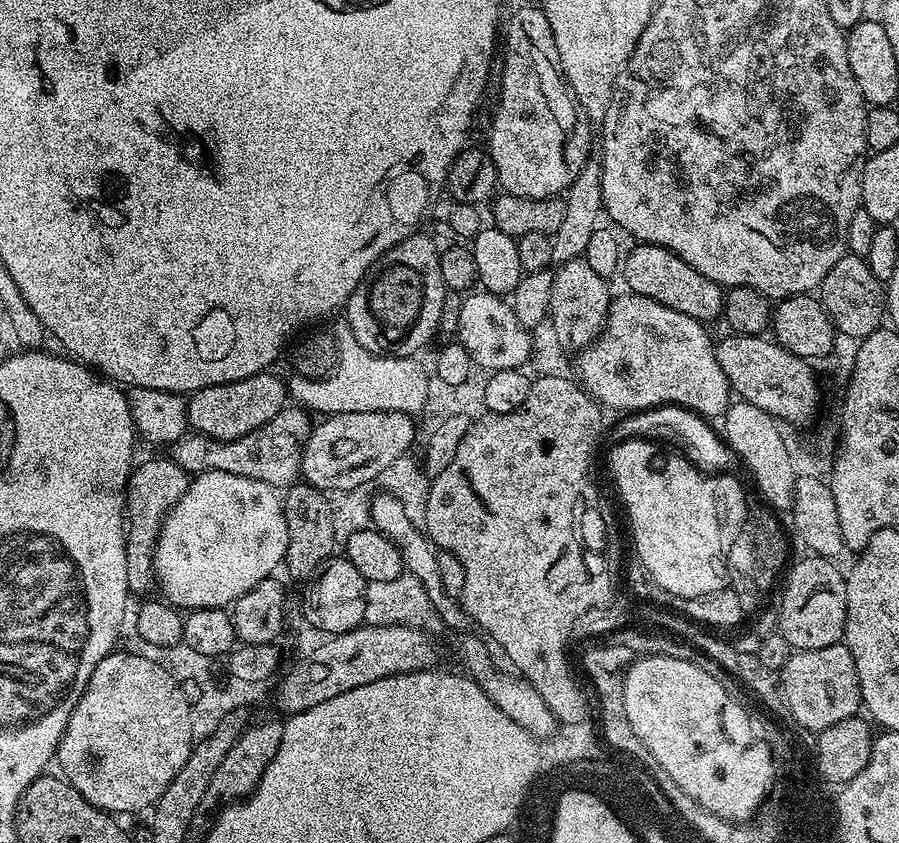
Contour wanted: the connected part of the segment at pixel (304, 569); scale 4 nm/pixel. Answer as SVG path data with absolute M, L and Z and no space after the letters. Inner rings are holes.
M297 482L283 493L284 513L288 545L284 555L283 567L296 580L307 581L315 576L316 567L333 555L336 544L336 520L332 517L332 508L328 505L329 497L313 484Z

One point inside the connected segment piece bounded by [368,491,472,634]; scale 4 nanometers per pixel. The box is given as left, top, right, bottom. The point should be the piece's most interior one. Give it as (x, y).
(419, 557)

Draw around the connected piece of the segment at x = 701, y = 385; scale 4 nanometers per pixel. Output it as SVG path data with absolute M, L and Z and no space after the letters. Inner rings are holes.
M635 294L623 295L613 299L608 310L608 321L599 338L575 357L576 368L580 371L578 380L584 391L605 409L613 408L620 412L616 414L635 414L657 405L670 404L692 409L705 418L723 417L730 405L730 385L722 366L718 366L714 340L704 329L707 327L701 321L690 318L690 314L662 306L662 302Z

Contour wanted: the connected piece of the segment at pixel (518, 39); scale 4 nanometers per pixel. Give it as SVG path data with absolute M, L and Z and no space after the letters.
M531 2L525 3L525 8L513 10L502 32L504 73L500 76L500 105L492 120L492 137L486 148L494 162L499 187L507 195L547 200L565 191L564 164L560 164L560 132L556 132L556 120L552 120L552 112L548 112L548 104L540 96L536 76L532 76L528 44L554 44L546 14Z

